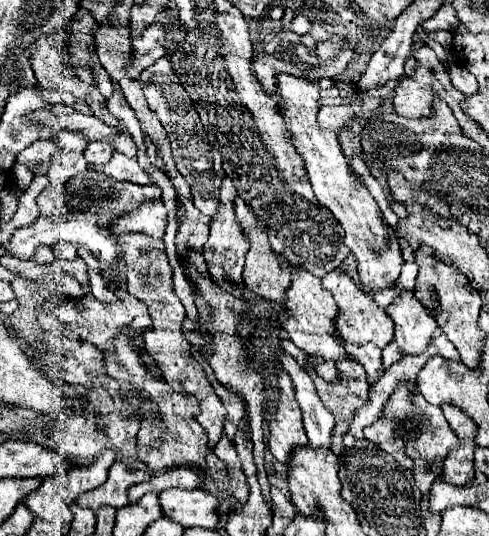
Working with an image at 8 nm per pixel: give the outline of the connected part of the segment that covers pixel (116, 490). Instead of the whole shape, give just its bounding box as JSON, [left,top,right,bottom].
[78,460,150,510]

